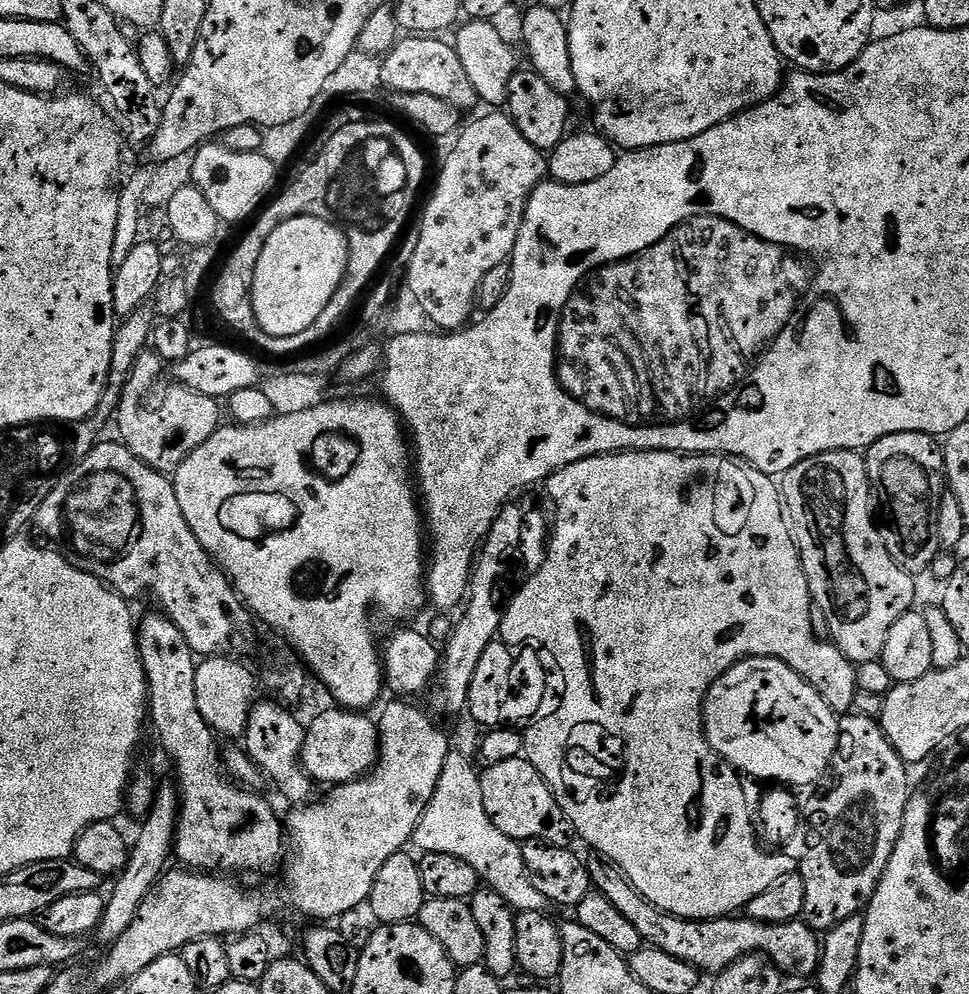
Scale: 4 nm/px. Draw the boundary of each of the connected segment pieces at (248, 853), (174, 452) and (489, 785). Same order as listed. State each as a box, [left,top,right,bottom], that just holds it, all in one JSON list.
[[138,615,286,874],[114,350,222,474],[480,758,574,848]]

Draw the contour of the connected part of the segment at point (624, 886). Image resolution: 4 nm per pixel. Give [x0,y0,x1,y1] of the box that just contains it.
[586,853,821,977]

